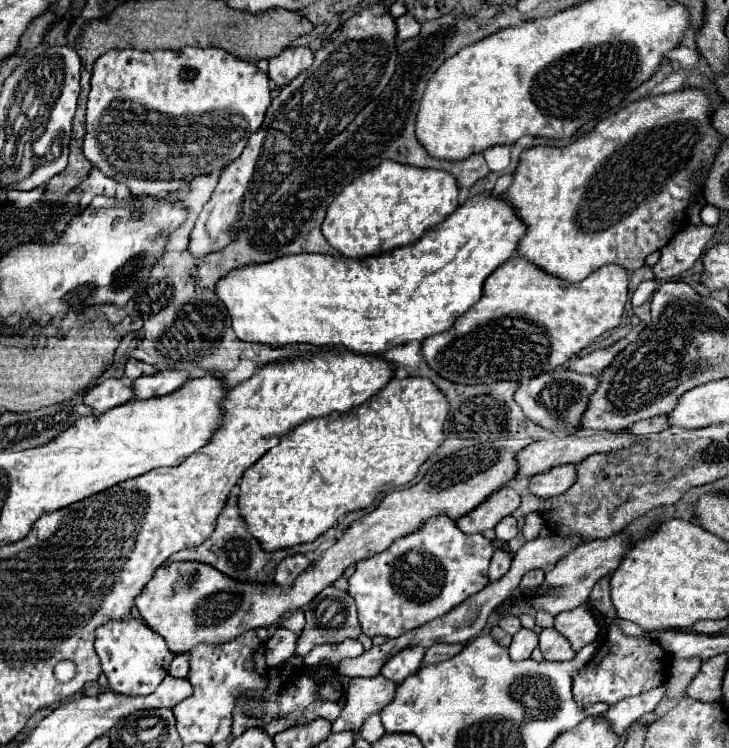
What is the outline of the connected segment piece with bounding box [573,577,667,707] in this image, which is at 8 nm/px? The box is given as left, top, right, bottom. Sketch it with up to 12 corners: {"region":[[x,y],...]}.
{"region":[[609,577],[591,591],[607,641],[573,675],[579,707],[663,683],[667,653],[617,625]]}

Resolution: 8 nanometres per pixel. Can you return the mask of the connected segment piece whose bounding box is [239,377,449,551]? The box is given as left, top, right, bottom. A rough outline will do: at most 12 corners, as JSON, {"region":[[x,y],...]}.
{"region":[[393,379],[307,419],[253,463],[261,549],[315,541],[407,485],[449,403]]}

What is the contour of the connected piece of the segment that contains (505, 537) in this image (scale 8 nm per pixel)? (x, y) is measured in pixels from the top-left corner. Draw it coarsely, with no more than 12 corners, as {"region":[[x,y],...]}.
{"region":[[511,515],[495,527],[503,543],[517,535],[517,521]]}

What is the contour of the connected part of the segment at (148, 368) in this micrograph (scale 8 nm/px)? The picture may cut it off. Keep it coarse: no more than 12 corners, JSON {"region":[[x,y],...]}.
{"region":[[127,361],[125,377],[135,381],[143,375],[153,375],[153,365],[137,361]]}

